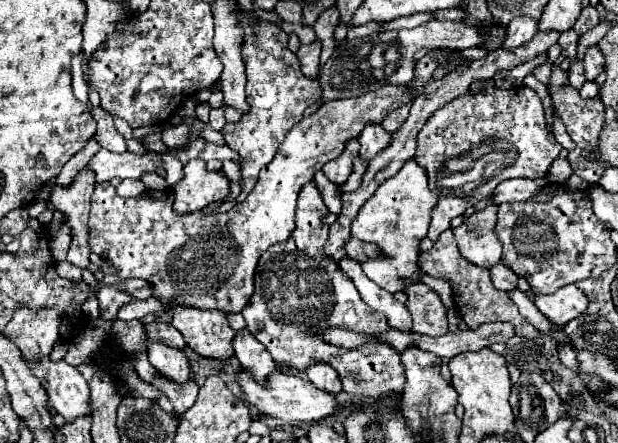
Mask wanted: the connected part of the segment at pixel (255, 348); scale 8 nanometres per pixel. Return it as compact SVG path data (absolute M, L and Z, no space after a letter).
M247 328L235 332L233 350L241 366L247 368L261 382L265 382L265 378L275 370L275 362L271 354L261 342L257 342L257 338L253 338L253 334Z

